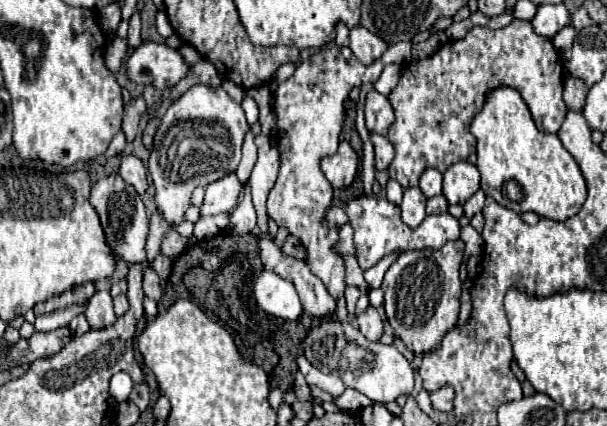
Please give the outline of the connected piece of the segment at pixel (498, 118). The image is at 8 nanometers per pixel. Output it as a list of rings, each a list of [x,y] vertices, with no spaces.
[[[496,88],[494,92],[488,94],[482,110],[474,116],[472,124],[470,124],[470,132],[478,138],[478,170],[482,174],[482,190],[492,196],[500,206],[510,208],[514,212],[536,212],[538,216],[556,220],[556,222],[564,222],[568,218],[572,218],[584,204],[586,200],[586,180],[580,172],[580,168],[576,166],[576,160],[572,158],[572,154],[560,144],[558,134],[542,134],[532,116],[530,110],[526,106],[526,102],[522,100],[522,96],[508,88]]]

